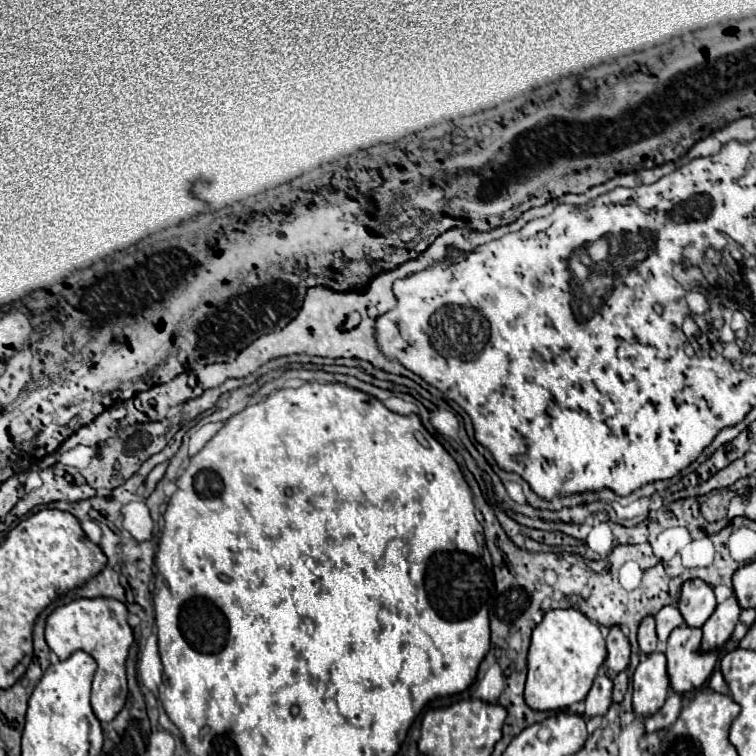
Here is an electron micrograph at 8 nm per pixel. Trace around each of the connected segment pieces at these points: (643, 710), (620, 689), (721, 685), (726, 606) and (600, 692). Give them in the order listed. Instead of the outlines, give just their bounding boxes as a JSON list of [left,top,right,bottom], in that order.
[[632,653,668,717],[614,673,628,703],[710,669,728,693],[702,597,740,651],[586,669,612,717]]

